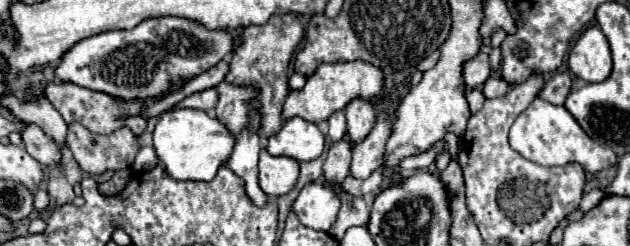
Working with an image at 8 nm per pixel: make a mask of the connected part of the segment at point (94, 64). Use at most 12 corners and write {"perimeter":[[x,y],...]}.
{"perimeter":[[148,18],[64,52],[54,74],[152,100],[232,52],[194,20]]}

